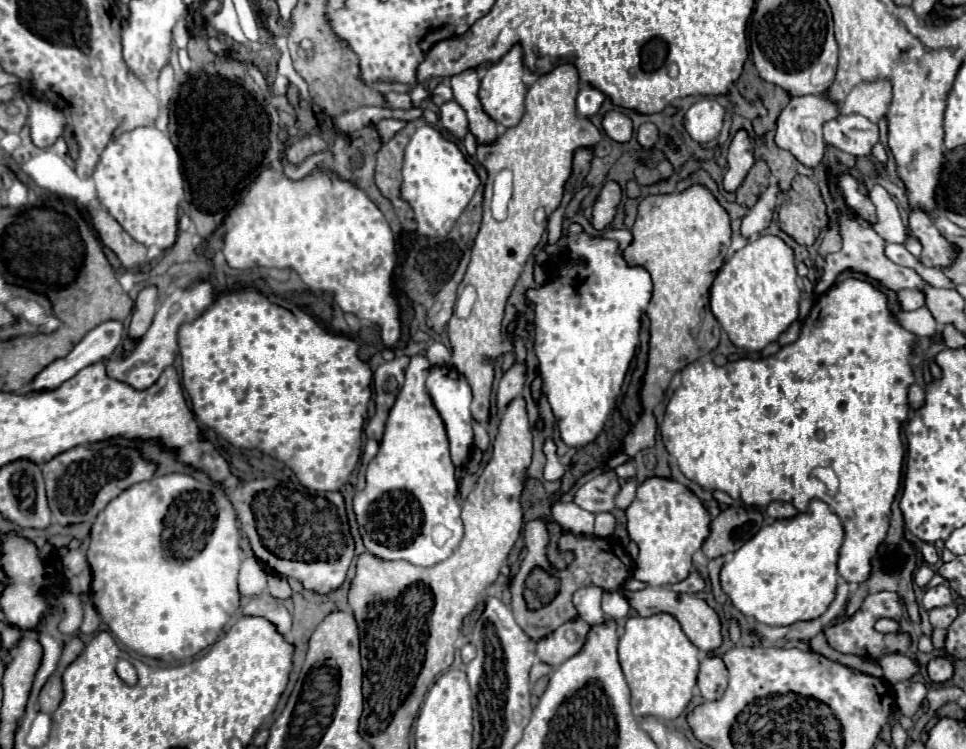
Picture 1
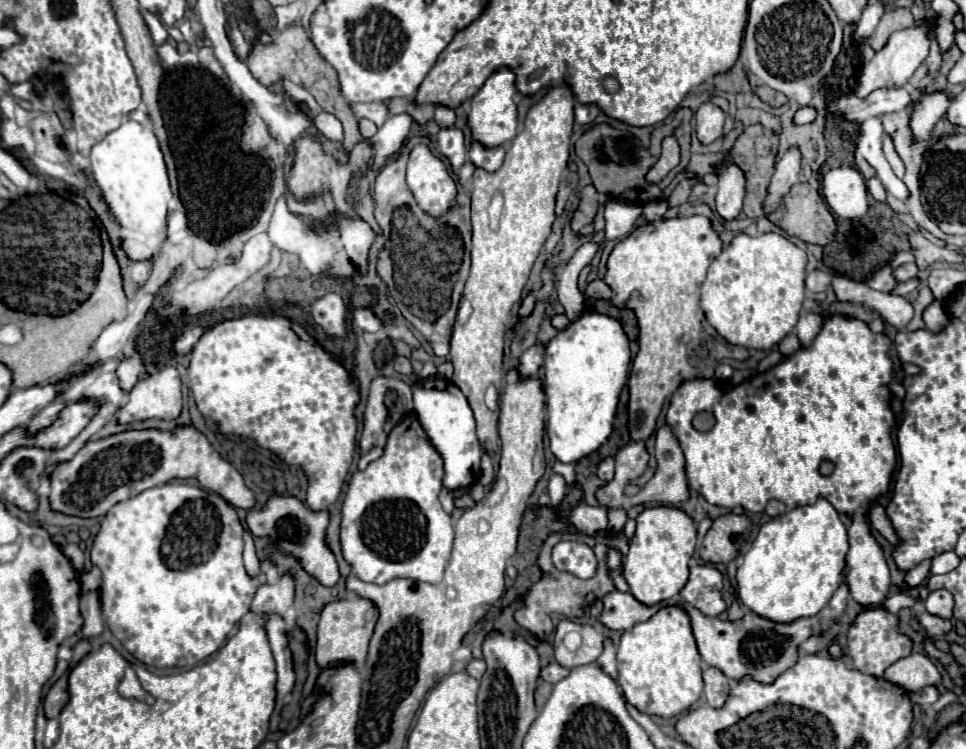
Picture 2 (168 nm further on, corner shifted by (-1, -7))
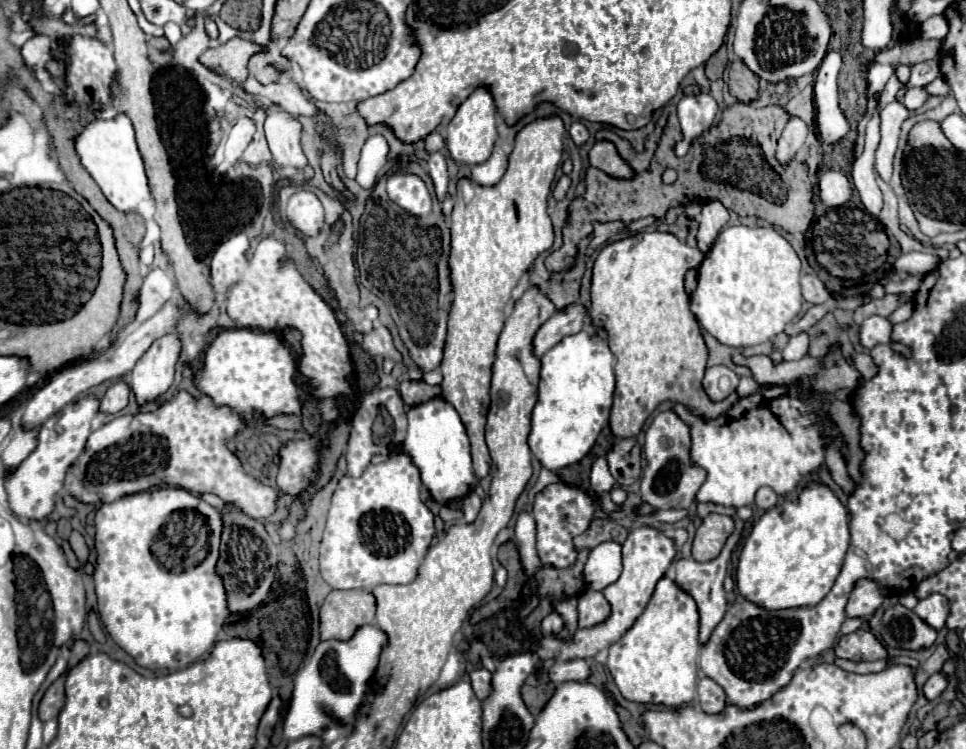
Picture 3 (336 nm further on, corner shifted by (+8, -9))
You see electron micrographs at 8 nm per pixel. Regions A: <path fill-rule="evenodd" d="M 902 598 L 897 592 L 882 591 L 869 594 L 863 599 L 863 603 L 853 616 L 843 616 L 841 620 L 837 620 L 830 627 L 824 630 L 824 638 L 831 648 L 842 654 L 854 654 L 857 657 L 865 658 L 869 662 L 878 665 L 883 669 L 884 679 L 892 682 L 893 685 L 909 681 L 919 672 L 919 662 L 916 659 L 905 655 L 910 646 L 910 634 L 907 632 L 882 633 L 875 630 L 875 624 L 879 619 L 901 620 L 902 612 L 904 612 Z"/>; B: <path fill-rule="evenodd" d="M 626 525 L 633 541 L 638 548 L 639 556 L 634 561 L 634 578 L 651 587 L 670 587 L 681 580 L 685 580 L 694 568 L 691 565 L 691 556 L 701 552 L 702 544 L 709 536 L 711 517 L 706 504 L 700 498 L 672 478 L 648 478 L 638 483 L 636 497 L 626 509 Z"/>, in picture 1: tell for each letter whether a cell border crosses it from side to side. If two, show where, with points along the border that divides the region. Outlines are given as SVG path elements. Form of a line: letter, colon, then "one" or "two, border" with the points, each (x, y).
A: two, border (904, 653), (889, 653), (878, 664)
B: one

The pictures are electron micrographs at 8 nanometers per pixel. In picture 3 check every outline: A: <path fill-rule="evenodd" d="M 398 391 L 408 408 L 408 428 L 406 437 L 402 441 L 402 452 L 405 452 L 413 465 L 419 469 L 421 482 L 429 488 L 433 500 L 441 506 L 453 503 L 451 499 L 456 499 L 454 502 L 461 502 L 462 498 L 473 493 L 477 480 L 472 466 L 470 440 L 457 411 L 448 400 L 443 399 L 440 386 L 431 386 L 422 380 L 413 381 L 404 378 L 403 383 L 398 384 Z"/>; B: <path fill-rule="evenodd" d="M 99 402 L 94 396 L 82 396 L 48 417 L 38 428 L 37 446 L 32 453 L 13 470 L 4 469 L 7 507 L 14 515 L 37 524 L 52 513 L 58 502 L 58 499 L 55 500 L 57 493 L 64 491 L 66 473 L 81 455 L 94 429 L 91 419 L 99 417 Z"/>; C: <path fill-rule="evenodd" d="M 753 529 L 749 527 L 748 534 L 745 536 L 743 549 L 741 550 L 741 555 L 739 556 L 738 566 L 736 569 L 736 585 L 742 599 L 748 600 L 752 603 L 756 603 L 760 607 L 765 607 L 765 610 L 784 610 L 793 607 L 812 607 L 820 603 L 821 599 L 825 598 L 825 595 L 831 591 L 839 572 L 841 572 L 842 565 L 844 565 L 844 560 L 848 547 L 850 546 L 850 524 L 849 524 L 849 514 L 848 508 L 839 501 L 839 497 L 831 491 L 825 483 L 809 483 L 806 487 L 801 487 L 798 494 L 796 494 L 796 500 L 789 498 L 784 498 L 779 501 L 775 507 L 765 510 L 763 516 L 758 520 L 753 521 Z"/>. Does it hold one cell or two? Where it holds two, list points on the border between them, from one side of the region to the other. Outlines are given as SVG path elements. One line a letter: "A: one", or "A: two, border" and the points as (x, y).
A: two, border (440, 396), (434, 396), (424, 402), (415, 403), (408, 408)
B: one
C: one

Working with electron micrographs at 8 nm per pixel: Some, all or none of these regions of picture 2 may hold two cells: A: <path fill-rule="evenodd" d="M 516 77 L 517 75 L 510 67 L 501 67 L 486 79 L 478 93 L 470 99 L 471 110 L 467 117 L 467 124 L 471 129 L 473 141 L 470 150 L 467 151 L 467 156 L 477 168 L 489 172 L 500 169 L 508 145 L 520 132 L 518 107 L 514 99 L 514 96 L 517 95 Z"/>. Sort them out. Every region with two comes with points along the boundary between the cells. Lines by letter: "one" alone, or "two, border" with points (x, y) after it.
A: two, border (473, 140), (477, 140), (486, 146), (503, 146), (506, 149)

